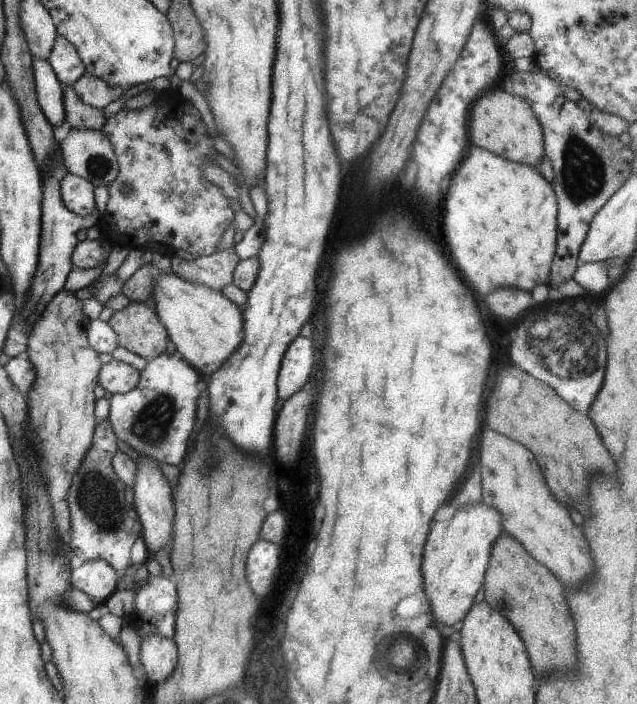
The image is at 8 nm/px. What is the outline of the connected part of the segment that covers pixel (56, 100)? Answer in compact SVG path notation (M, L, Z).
M33 59L31 72L33 72L33 88L43 116L51 126L61 126L65 121L65 110L59 80L55 78L55 73L46 60Z

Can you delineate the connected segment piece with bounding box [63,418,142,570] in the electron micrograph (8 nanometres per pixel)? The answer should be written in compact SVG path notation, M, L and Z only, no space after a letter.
M107 418L99 422L92 434L91 446L85 452L79 468L75 470L69 490L67 490L67 506L69 506L69 534L63 542L71 550L71 559L80 561L105 560L113 570L121 570L131 565L129 550L135 538L140 536L142 528L135 516L133 504L128 504L123 497L125 484L117 478L111 458L118 451L116 436L109 426Z

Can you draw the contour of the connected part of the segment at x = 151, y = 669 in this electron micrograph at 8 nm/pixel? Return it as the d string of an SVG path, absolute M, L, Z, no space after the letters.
M149 634L140 640L139 664L147 684L163 682L177 664L177 649L171 638Z

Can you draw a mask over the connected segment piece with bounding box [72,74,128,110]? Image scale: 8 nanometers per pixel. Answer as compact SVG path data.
M83 74L72 86L73 92L77 94L77 98L83 104L87 104L91 108L97 108L97 110L103 109L109 102L120 98L128 90L128 88L109 86L103 80L99 80L95 76L89 76L89 74Z

